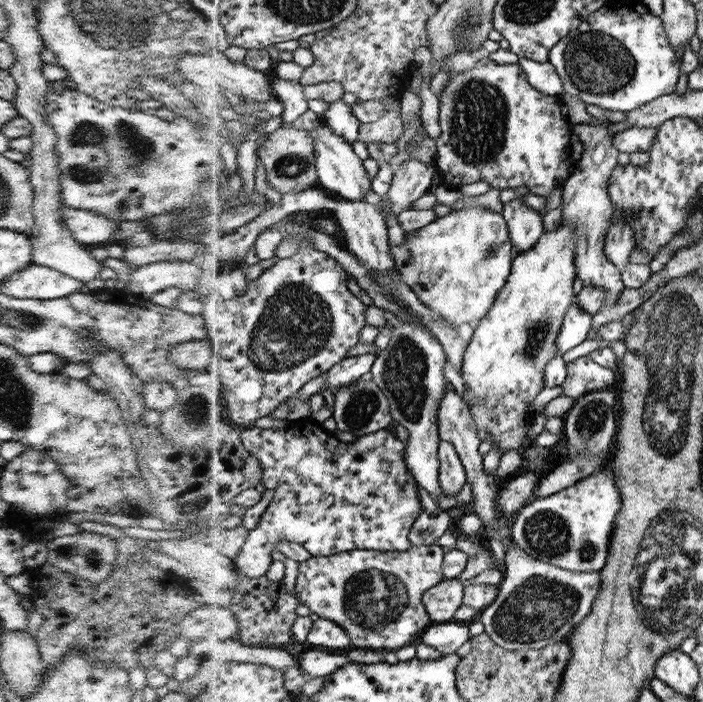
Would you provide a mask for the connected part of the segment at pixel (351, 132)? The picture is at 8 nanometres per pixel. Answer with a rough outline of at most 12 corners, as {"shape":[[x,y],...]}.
{"shape":[[330,104],[323,118],[342,136],[356,144],[362,121],[353,105]]}

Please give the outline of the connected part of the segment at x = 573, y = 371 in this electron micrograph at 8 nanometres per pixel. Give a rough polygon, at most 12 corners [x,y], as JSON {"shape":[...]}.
{"shape":[[587,355],[566,366],[562,395],[576,400],[614,385],[614,370]]}

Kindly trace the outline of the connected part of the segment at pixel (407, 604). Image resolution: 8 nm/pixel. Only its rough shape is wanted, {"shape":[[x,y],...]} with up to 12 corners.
{"shape":[[440,545],[300,563],[296,589],[356,648],[396,651],[434,620]]}

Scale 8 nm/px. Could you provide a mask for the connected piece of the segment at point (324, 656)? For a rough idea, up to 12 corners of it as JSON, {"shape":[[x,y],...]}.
{"shape":[[308,650],[299,667],[316,679],[352,662],[333,650]]}

